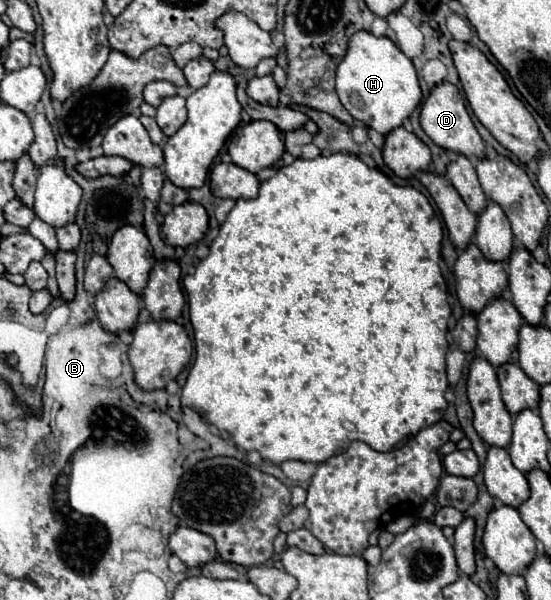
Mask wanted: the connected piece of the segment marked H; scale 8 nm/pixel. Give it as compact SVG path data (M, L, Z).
M357 31L351 35L347 53L337 65L335 89L343 107L381 135L399 127L421 101L417 71L411 59L389 37L377 37L369 31Z

